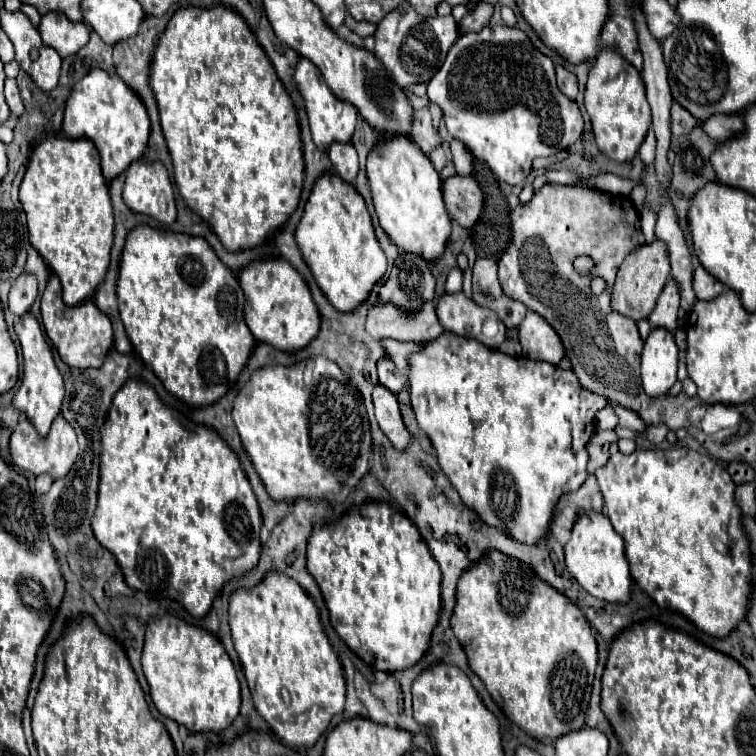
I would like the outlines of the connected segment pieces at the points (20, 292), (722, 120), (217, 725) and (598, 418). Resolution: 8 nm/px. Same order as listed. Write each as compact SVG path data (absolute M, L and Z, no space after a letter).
M19 275L15 287L9 293L9 311L15 315L15 319L29 313L35 297L37 297L37 279L33 275Z
M731 113L731 115L709 117L709 121L701 121L699 127L705 129L705 133L709 133L709 137L713 137L717 143L721 143L723 139L737 135L743 129L743 121L737 113Z
M173 611L151 617L145 629L143 671L155 707L189 731L223 731L239 713L239 679L217 635L185 623Z
M611 406L604 407L595 416L595 427L598 430L612 430L617 424L617 416Z

